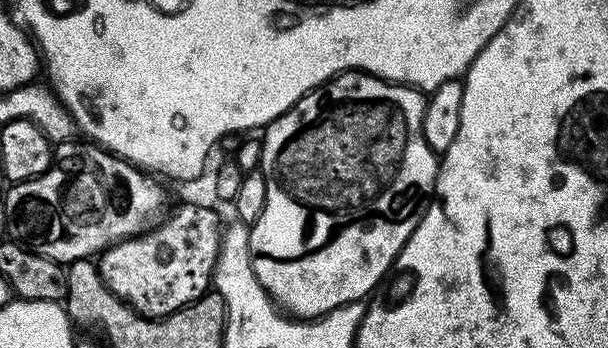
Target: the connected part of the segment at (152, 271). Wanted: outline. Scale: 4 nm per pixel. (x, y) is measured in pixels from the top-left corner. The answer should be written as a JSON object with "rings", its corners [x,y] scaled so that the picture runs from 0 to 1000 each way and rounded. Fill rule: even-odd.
{"rings":[[[296,592],[285,609],[283,626],[273,626],[225,681],[189,695],[161,741],[164,799],[178,819],[184,848],[209,868],[225,902],[235,902],[238,914],[271,914],[275,902],[298,891],[301,879],[311,879],[344,842],[362,733],[365,635],[345,595]]]}

